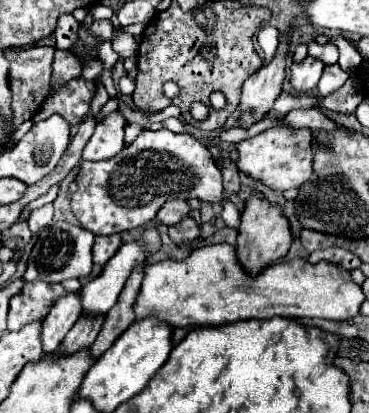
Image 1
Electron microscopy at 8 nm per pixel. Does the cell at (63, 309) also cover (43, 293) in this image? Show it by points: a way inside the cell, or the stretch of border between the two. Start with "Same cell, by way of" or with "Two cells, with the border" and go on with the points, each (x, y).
Two cells, with the border (44, 319), (50, 313), (51, 307), (54, 306), (54, 304), (60, 298), (65, 297), (65, 292)

